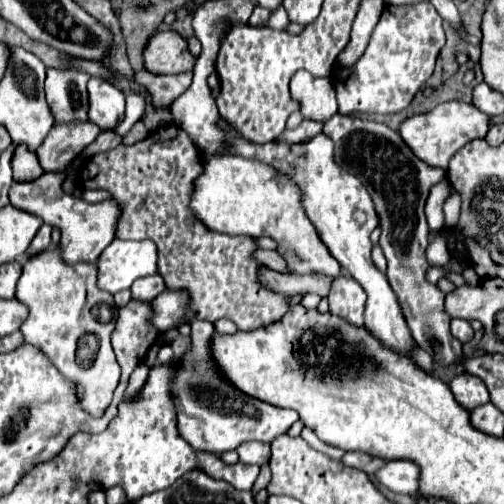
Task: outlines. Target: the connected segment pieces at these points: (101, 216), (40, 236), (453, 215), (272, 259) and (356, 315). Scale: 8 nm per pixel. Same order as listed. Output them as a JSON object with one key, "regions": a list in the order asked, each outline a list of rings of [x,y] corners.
{"regions":[[[[73,163],[65,167],[65,171],[47,171],[41,175],[37,181],[31,183],[13,183],[9,191],[11,205],[37,215],[43,223],[49,223],[51,227],[57,227],[61,231],[61,243],[59,243],[59,253],[61,259],[67,261],[69,265],[75,263],[95,263],[101,255],[101,251],[113,241],[115,233],[115,221],[117,221],[117,203],[113,199],[101,201],[101,203],[85,203],[73,195],[63,193],[61,189],[61,177],[67,175],[67,171],[73,169]]],[[[43,225],[43,227],[37,231],[35,241],[31,241],[29,249],[25,251],[25,257],[27,257],[27,259],[31,259],[31,257],[35,257],[35,253],[39,255],[39,253],[47,251],[49,241],[51,241],[51,227],[49,227],[49,225]]],[[[451,189],[449,197],[443,203],[443,213],[445,213],[447,227],[453,227],[457,223],[457,219],[459,219],[459,207],[461,207],[461,197],[459,197],[457,191]]],[[[255,249],[251,257],[259,259],[261,265],[265,265],[265,267],[271,267],[271,269],[275,269],[275,271],[279,271],[279,273],[285,273],[285,261],[281,261],[281,255],[279,255],[277,251]]],[[[337,277],[329,291],[329,311],[345,317],[349,323],[364,325],[367,295],[353,277]]]]}

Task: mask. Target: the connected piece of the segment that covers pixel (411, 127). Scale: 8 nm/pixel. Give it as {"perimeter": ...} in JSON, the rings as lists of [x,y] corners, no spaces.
{"perimeter":[[[447,101],[447,103],[437,105],[429,113],[421,113],[421,115],[413,115],[413,117],[405,119],[399,125],[397,133],[403,137],[403,141],[409,145],[409,149],[421,161],[427,161],[429,165],[445,167],[447,159],[451,159],[455,155],[455,151],[459,151],[465,143],[485,137],[485,133],[489,131],[489,125],[491,125],[491,117],[481,113],[475,105],[469,105],[463,101]]]}

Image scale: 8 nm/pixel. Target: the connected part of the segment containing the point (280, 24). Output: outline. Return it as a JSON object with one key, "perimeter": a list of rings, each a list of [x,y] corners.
{"perimeter":[[[283,7],[271,11],[271,17],[265,23],[265,27],[269,27],[269,29],[285,29],[287,25],[289,25],[289,17],[287,17]]]}

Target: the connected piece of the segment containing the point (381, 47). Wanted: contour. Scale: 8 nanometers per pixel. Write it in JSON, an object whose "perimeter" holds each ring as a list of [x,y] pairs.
{"perimeter":[[[429,1],[413,5],[385,5],[371,33],[365,53],[351,67],[335,67],[331,79],[339,113],[397,113],[403,111],[423,83],[431,77],[437,55],[445,45],[443,19]]]}

